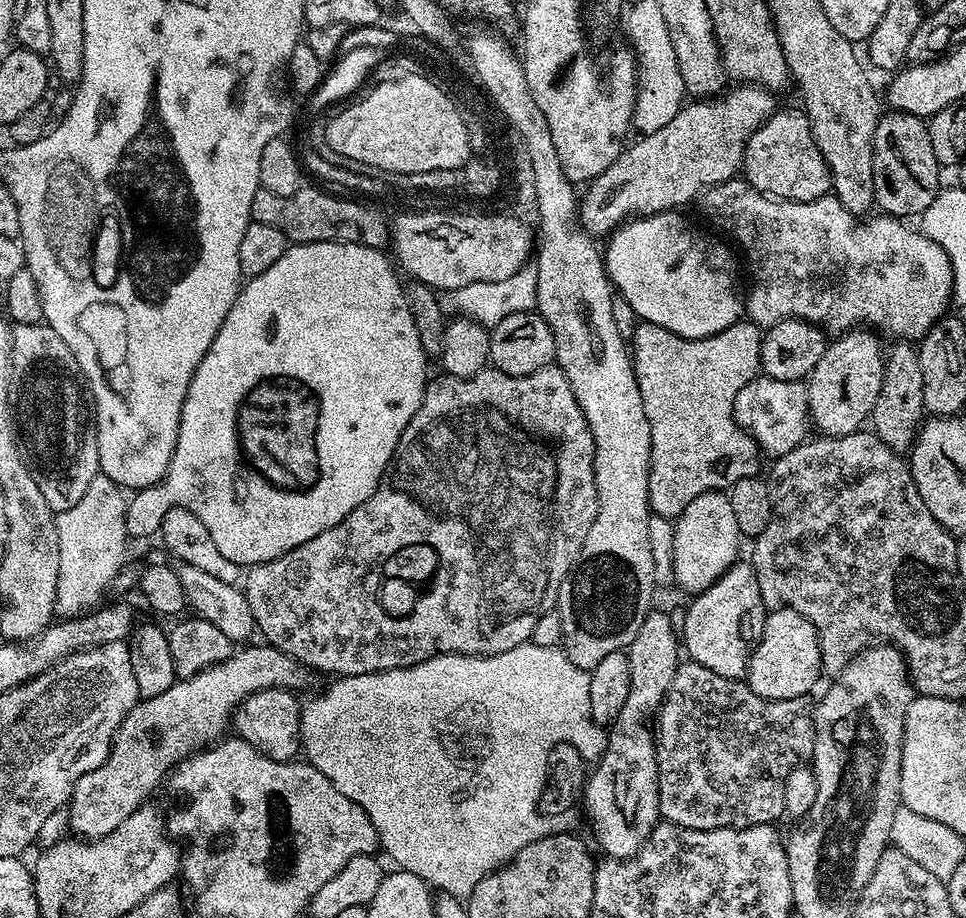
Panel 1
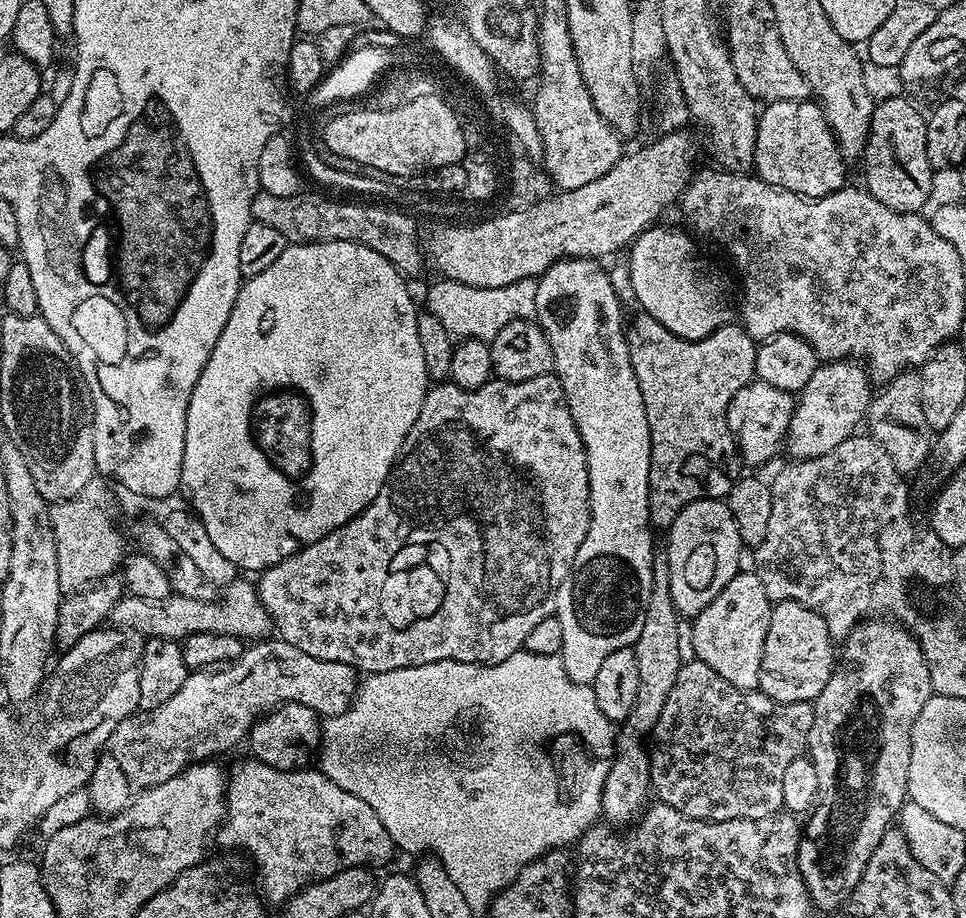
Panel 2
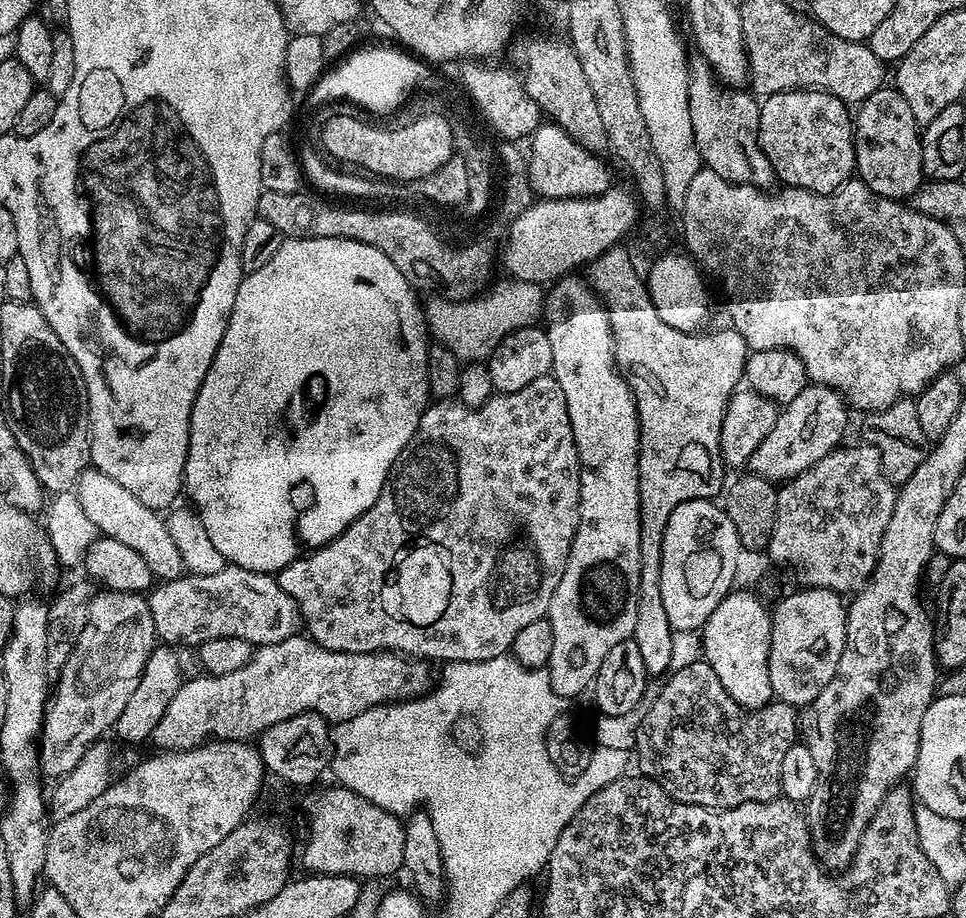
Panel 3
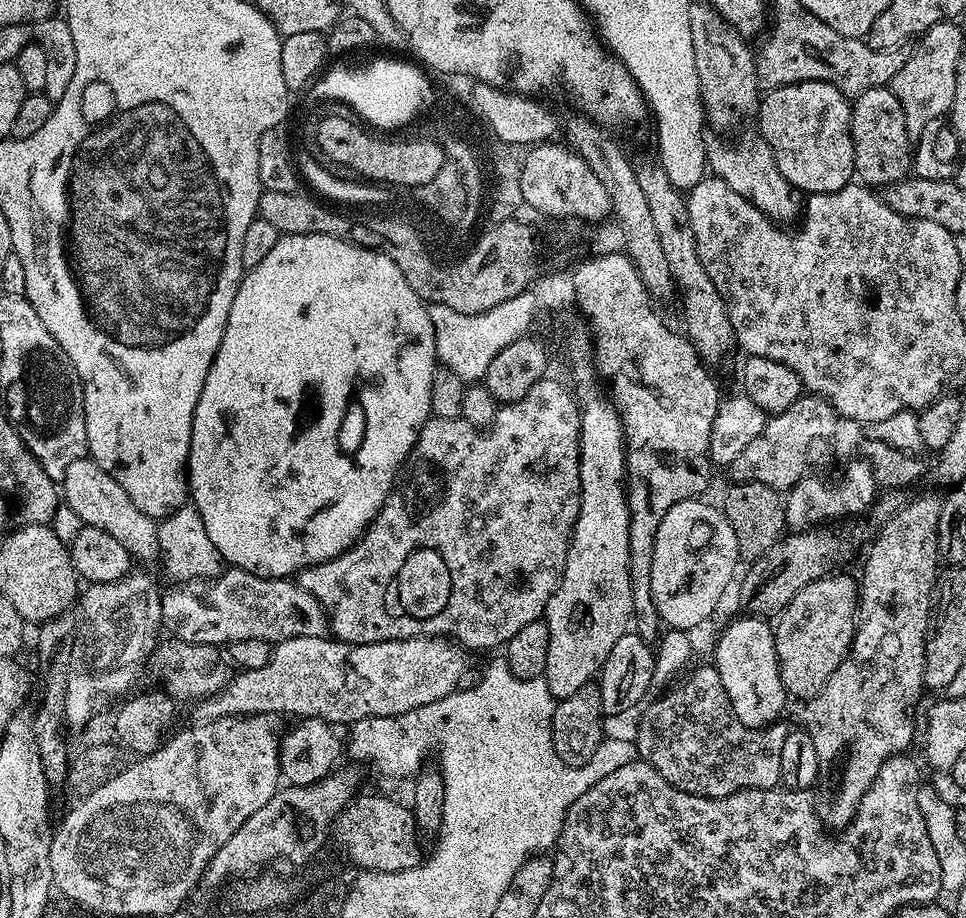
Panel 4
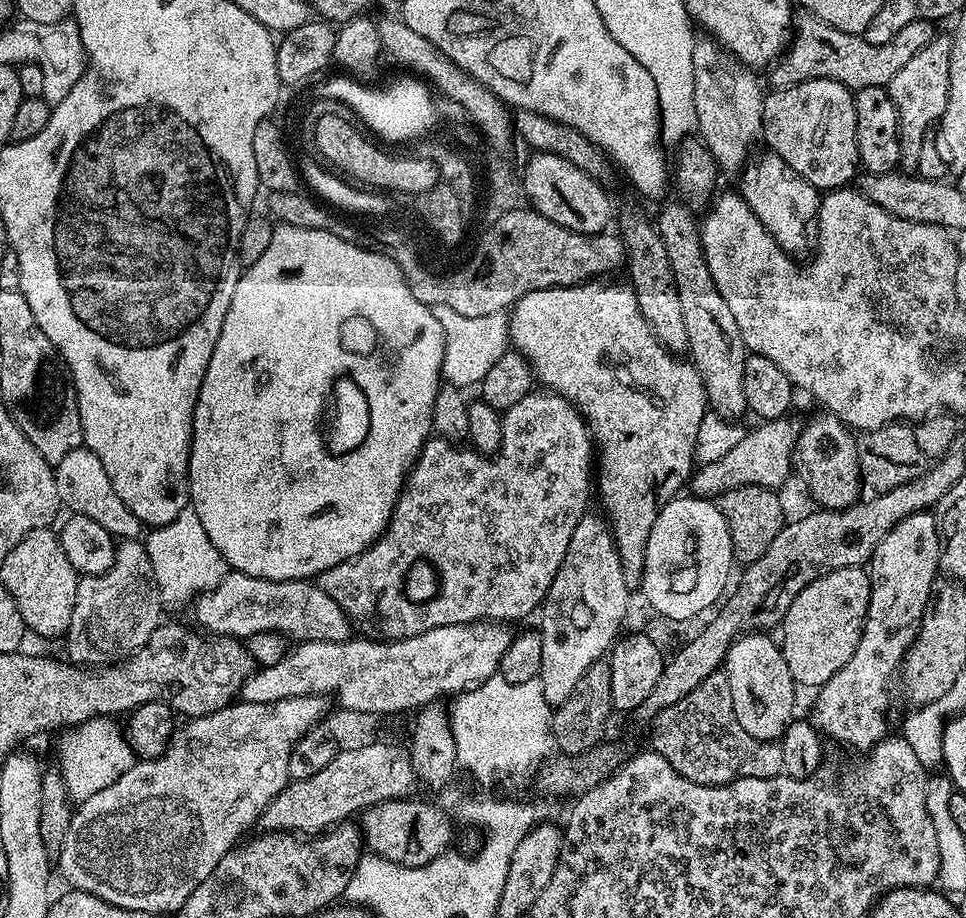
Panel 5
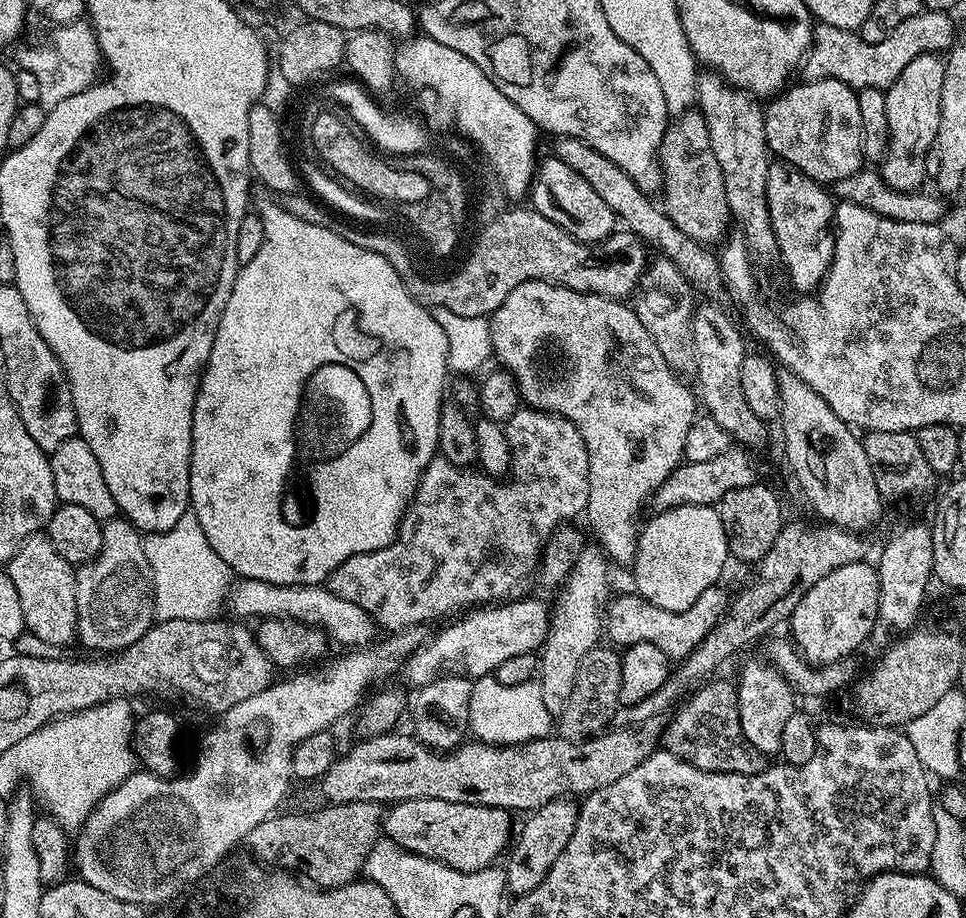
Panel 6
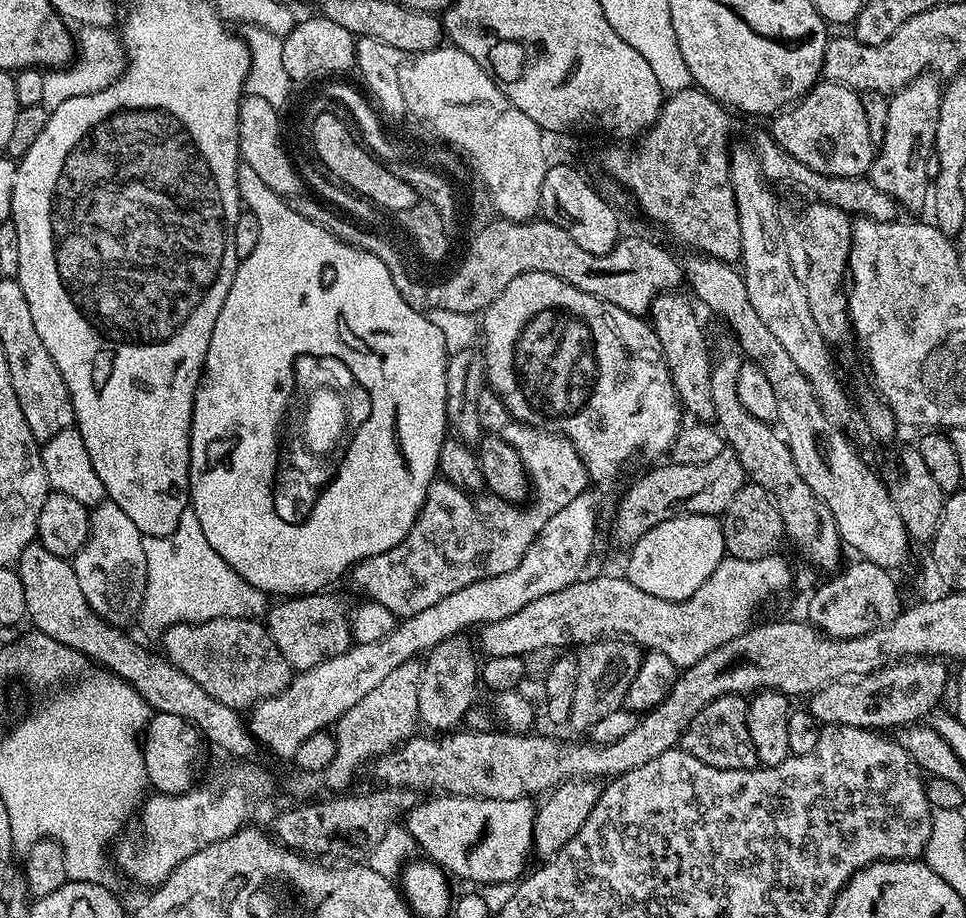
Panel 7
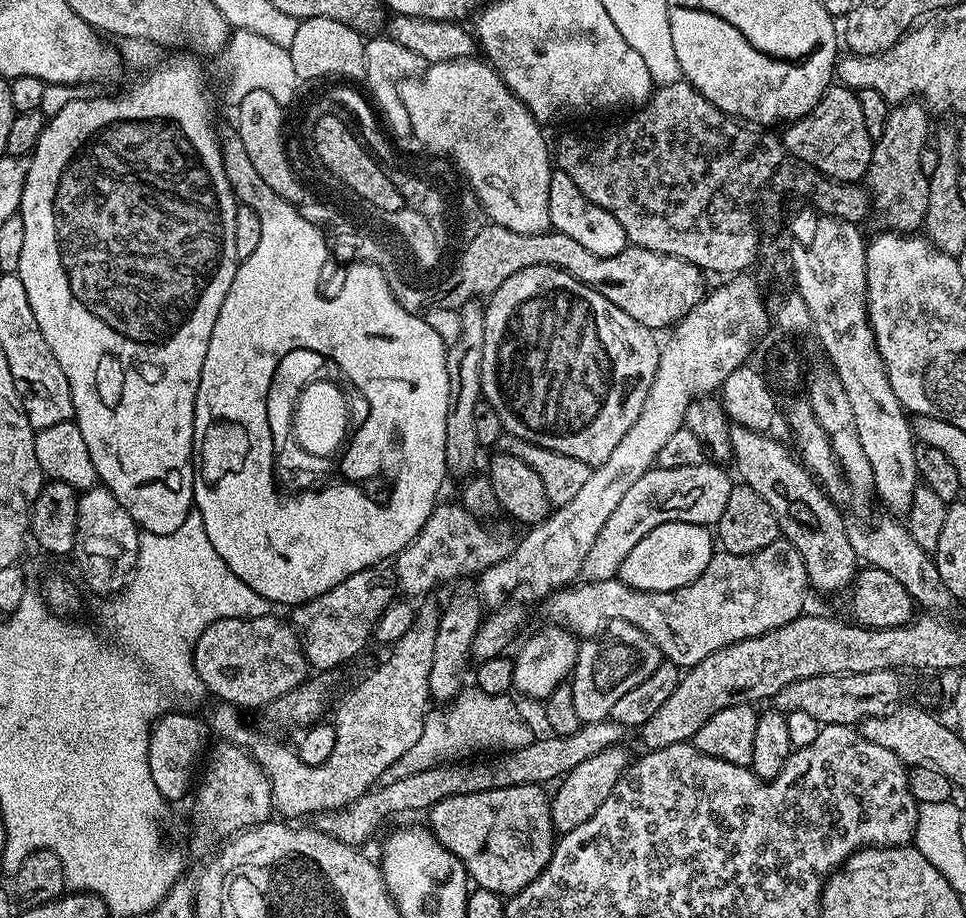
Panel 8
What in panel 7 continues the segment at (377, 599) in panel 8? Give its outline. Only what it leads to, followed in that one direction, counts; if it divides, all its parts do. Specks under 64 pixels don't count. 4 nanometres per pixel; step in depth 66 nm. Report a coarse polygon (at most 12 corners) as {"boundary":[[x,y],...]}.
{"boundary":[[331,591],[284,598],[266,613],[297,673],[354,643],[349,609]]}

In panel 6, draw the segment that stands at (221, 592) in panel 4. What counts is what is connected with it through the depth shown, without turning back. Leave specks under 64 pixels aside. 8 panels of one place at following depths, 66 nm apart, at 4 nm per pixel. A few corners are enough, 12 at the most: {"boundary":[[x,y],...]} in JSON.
{"boundary":[[241,579],[226,604],[244,622],[287,616],[348,650],[371,645],[366,610],[318,584]]}

